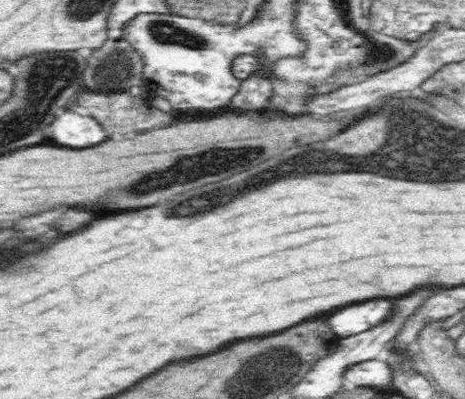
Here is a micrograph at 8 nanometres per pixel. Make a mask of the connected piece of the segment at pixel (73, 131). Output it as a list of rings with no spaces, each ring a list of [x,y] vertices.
[[[65,111],[51,125],[53,125],[51,139],[59,145],[75,147],[75,149],[97,147],[101,141],[105,141],[107,135],[97,119],[83,117],[73,111]]]

